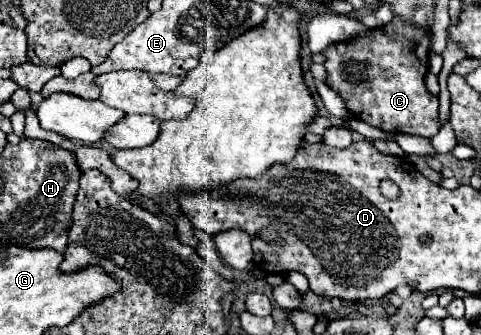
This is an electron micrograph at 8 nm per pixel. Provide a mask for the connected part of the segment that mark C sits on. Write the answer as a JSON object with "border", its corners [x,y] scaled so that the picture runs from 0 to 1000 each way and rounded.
{"border":[[[817,48],[809,72],[688,131],[672,161],[680,257],[717,299],[730,346],[800,394],[838,394],[879,412],[896,412],[913,394],[913,304],[884,257],[896,161],[896,101],[884,84]]]}

